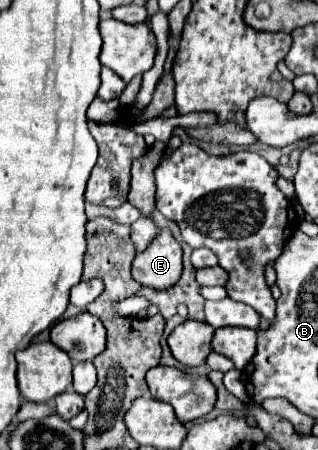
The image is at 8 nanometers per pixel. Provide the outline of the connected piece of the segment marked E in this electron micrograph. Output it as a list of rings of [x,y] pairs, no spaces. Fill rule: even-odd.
[[[161,229],[153,243],[133,259],[133,279],[145,287],[167,289],[179,281],[181,271],[181,245],[169,229]]]

